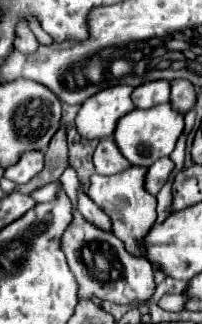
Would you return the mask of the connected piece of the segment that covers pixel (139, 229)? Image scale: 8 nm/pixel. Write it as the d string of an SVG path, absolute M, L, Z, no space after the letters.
M130 168L114 176L94 174L90 178L90 188L86 192L88 198L110 216L114 234L126 244L126 250L142 258L146 256L146 246L142 244L142 240L146 238L146 232L150 232L150 228L156 222L156 198L150 196L150 192L146 192L144 176L146 176L146 168Z

